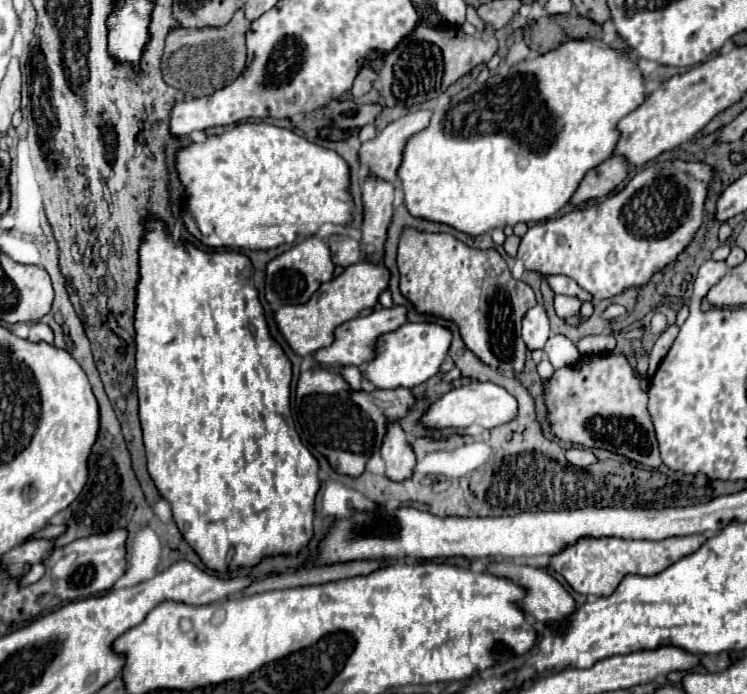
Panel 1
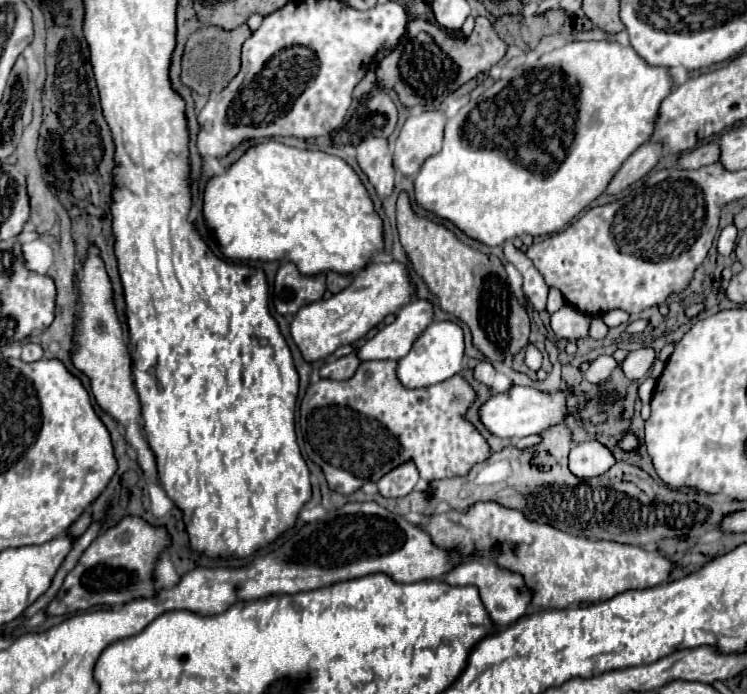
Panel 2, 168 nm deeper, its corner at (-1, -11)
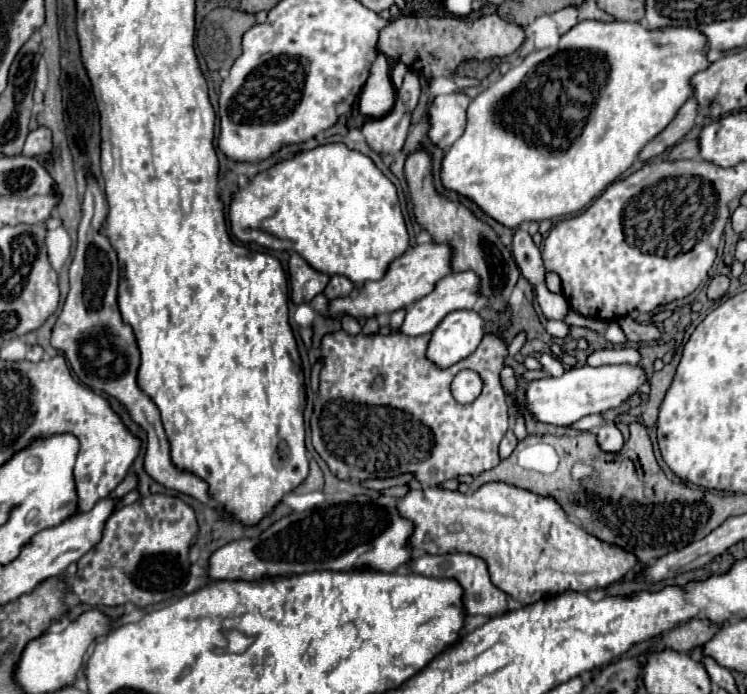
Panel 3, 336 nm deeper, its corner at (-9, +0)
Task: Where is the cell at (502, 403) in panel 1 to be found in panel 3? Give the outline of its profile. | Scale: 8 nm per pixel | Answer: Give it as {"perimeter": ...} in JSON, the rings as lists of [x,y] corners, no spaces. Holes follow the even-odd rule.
{"perimeter":[[[627,364],[601,366],[601,368],[579,366],[579,368],[567,370],[559,378],[547,376],[547,378],[529,382],[525,390],[525,408],[539,422],[569,426],[587,414],[599,414],[599,412],[607,412],[609,408],[621,406],[629,396],[635,394],[639,384],[643,384],[645,380],[647,376],[641,368],[627,366]]]}

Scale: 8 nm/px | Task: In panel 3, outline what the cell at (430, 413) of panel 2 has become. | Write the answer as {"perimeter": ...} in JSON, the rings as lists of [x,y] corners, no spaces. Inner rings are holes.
{"perimeter":[[[339,330],[323,338],[323,368],[317,396],[319,400],[315,402],[311,414],[311,436],[313,448],[327,462],[337,478],[369,480],[413,472],[415,480],[419,480],[423,486],[435,486],[463,474],[481,474],[499,464],[497,446],[509,428],[505,390],[501,384],[501,370],[503,358],[507,356],[507,346],[501,342],[499,336],[487,334],[481,340],[477,352],[469,356],[469,360],[461,360],[461,364],[455,364],[453,368],[439,370],[425,358],[427,344],[429,334],[421,334],[415,338],[405,334],[349,336]],[[465,368],[475,370],[485,386],[485,392],[481,392],[481,396],[471,404],[455,402],[449,388],[453,376]]]}

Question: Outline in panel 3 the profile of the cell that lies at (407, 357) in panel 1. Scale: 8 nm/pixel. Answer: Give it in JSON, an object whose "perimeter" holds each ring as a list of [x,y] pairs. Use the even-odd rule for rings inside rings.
{"perimeter":[[[473,310],[449,312],[431,332],[427,358],[437,368],[449,368],[475,352],[483,338],[483,320]]]}

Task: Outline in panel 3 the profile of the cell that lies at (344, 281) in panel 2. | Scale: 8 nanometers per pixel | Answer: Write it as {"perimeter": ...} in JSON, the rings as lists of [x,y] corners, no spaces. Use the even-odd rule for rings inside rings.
{"perimeter":[[[331,276],[329,284],[327,284],[327,288],[325,288],[325,296],[327,296],[329,300],[339,298],[339,296],[347,296],[353,288],[355,288],[355,286],[353,286],[353,282],[351,282],[349,278],[345,278],[345,276]]]}

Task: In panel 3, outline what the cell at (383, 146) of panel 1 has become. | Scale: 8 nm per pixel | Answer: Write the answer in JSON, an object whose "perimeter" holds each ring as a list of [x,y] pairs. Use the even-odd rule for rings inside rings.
{"perimeter":[[[461,92],[437,96],[427,108],[429,142],[441,150],[447,150],[465,130],[465,110],[469,98]]]}

